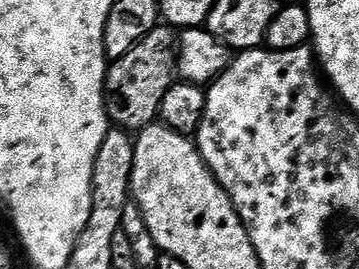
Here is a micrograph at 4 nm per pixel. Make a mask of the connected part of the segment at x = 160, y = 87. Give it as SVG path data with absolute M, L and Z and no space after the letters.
M167 24L156 26L126 56L109 65L104 81L104 107L113 127L129 132L139 132L153 125L160 117L162 96L166 96L172 83L177 81L176 56L178 34Z

